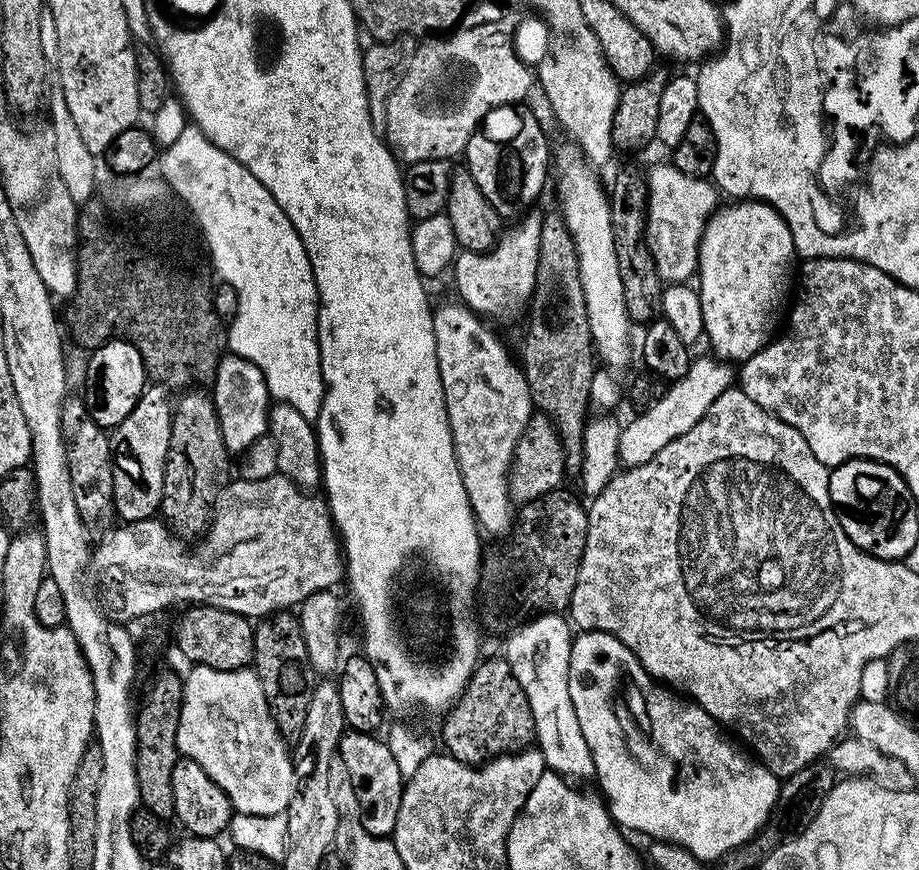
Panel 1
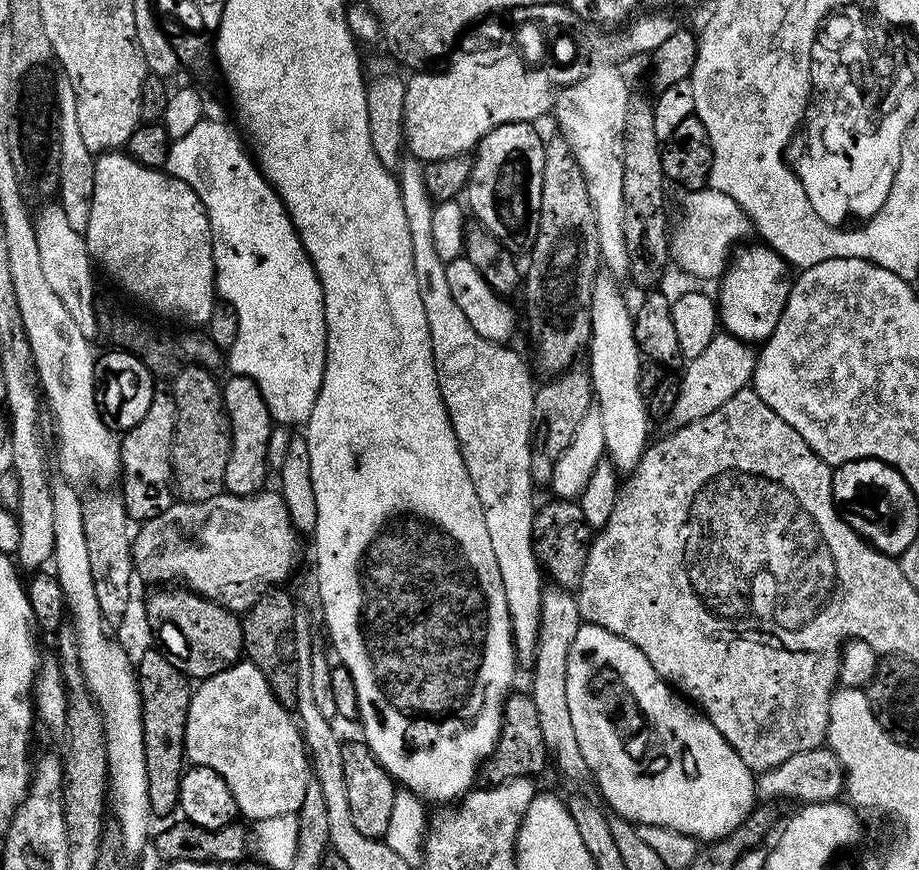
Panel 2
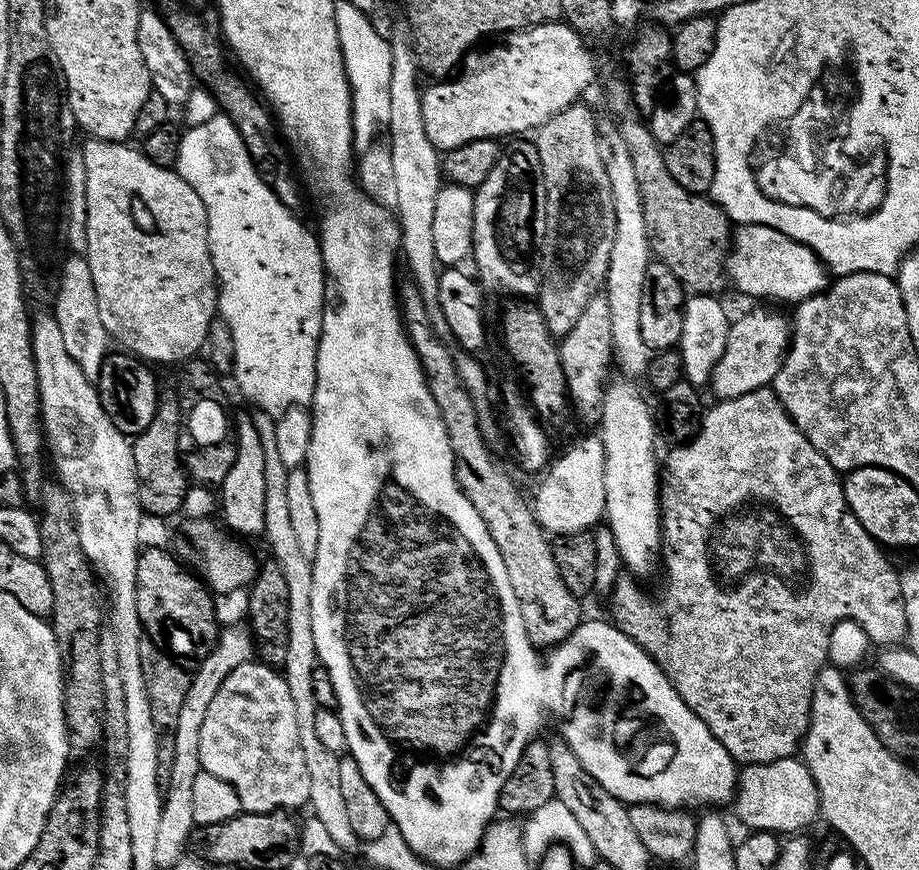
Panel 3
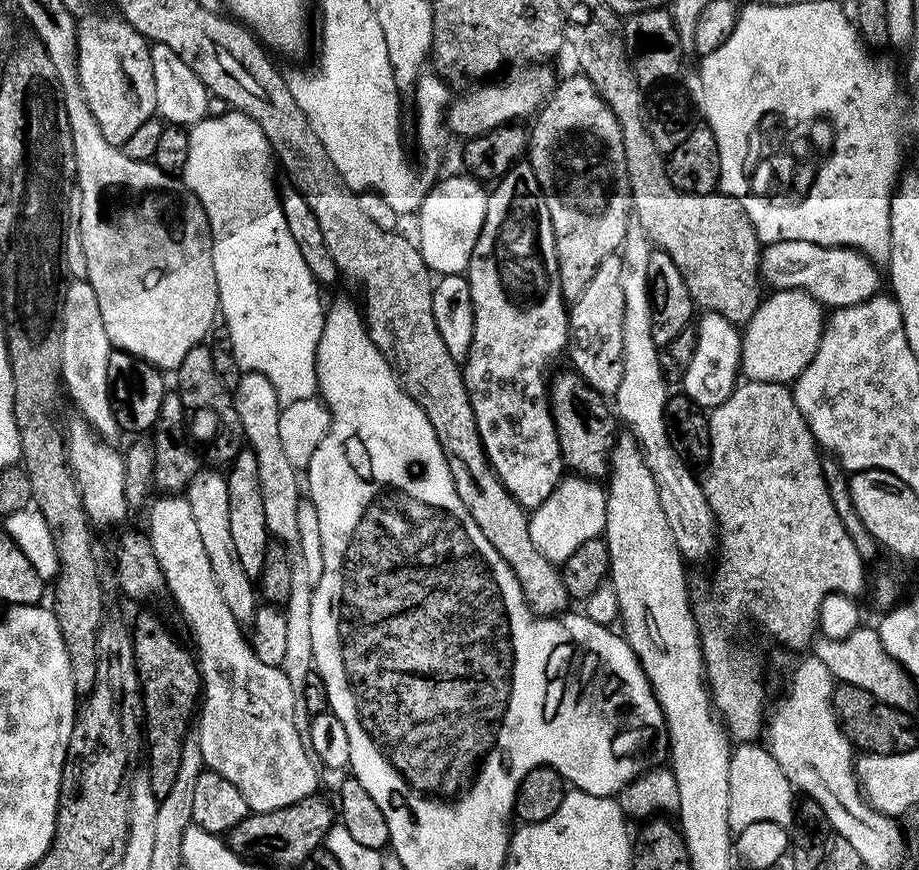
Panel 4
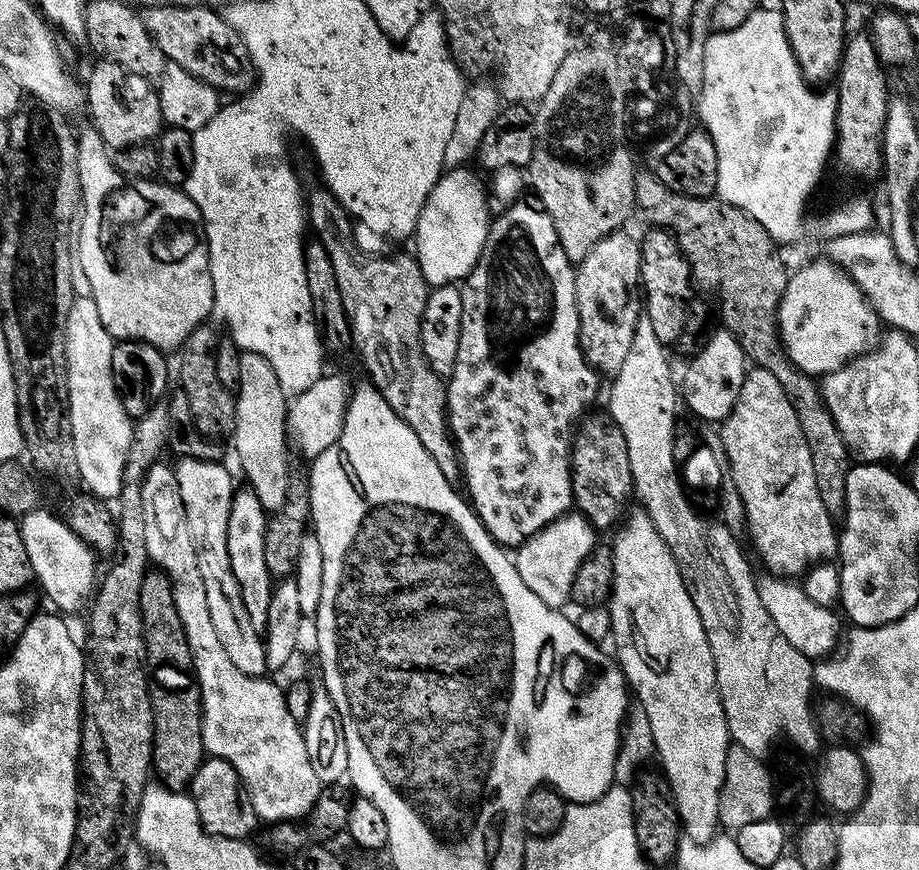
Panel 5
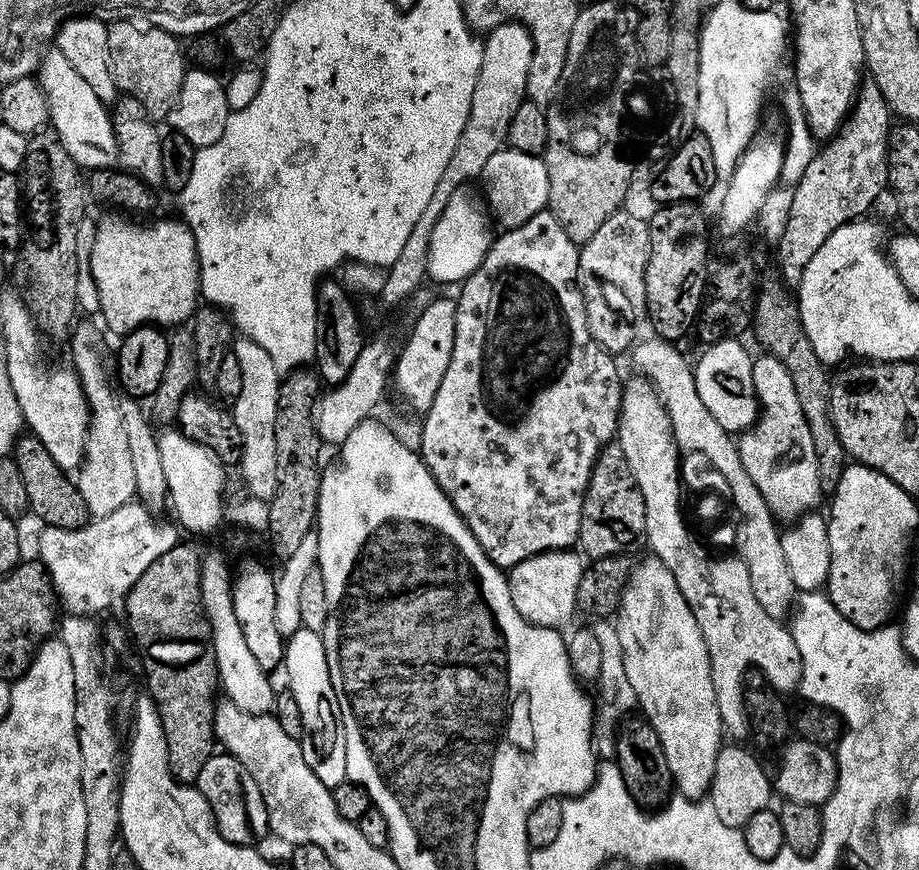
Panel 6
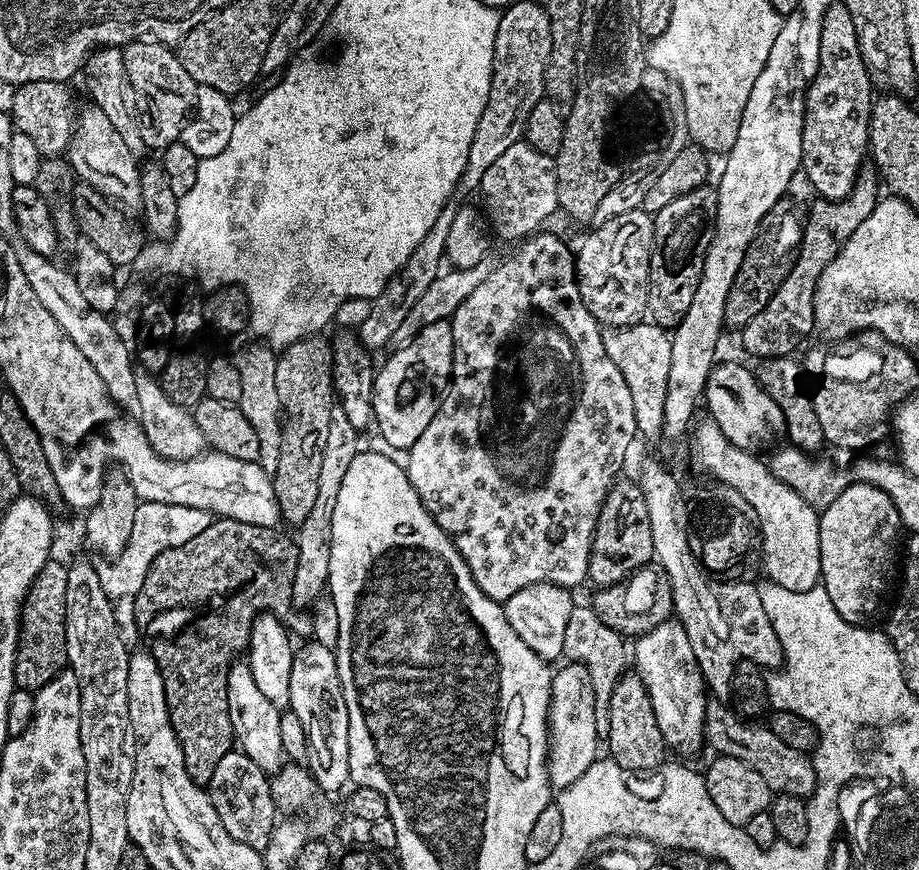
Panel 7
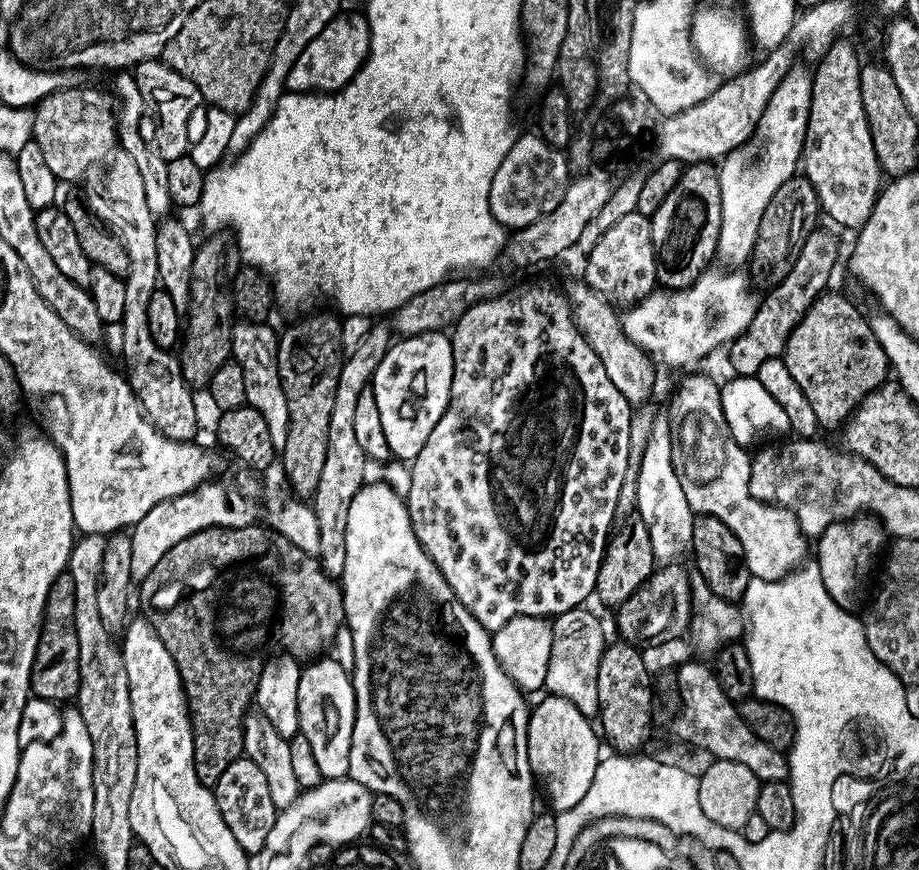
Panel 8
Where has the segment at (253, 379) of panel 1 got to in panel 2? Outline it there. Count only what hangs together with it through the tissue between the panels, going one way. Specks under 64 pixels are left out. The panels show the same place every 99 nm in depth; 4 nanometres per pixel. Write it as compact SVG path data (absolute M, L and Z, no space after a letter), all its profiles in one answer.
M229 375L222 384L224 394L224 413L228 415L232 431L232 453L226 462L224 491L236 496L252 496L265 487L270 473L267 450L274 425L270 410L262 398L262 390L250 378Z

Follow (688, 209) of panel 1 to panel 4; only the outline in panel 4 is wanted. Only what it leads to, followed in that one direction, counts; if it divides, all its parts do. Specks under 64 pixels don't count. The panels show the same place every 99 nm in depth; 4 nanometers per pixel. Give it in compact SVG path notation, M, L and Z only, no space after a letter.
M801 240L765 243L760 253L760 275L769 289L799 288L832 310L869 300L881 291L880 280L882 284L881 269L855 248L827 248Z

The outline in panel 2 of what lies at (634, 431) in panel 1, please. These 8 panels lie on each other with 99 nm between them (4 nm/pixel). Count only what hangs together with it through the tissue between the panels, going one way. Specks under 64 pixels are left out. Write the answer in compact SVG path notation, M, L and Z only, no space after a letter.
M723 330L717 331L710 346L706 346L698 358L687 361L688 369L684 372L680 393L672 404L673 425L689 424L691 420L706 418L706 414L714 414L722 402L730 402L734 394L745 391L751 385L757 355L757 349L749 341L734 338Z

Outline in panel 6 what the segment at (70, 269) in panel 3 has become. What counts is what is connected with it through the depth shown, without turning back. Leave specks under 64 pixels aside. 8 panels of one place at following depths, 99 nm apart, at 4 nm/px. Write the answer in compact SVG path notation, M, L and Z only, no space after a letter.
M77 323L71 329L71 367L80 380L84 397L88 400L88 437L84 443L82 467L74 483L79 488L84 504L93 517L114 514L124 504L133 503L136 496L134 482L134 458L130 454L130 438L126 438L126 426L122 422L120 400L108 381L104 360L100 357L100 336L92 324Z

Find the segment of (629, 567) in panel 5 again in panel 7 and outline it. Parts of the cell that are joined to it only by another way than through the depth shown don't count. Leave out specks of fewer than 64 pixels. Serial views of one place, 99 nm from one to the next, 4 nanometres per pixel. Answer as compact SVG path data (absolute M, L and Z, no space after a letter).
M669 618L661 624L656 624L635 637L636 656L634 652L634 671L642 678L646 690L650 694L650 702L654 702L654 718L658 718L658 730L662 730L662 738L669 749L672 748L682 755L688 756L691 752L696 752L701 747L705 747L704 738L704 715L710 703L706 695L706 685L700 667L694 656L694 646L690 646L690 638L686 636L686 630L679 620Z

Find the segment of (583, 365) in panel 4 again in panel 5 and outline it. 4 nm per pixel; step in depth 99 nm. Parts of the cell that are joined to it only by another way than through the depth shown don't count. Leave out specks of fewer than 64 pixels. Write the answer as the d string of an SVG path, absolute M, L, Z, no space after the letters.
M617 230L611 232L609 236L602 238L590 250L590 254L586 254L584 260L579 261L576 268L576 301L578 302L578 318L580 319L580 345L582 346L582 354L588 359L591 368L595 368L597 372L605 377L611 378L616 375L618 370L622 370L622 362L626 362L626 353L630 350L630 342L634 342L634 330L636 323L640 321L642 315L642 285L640 283L640 242L634 235L631 236L628 230Z

